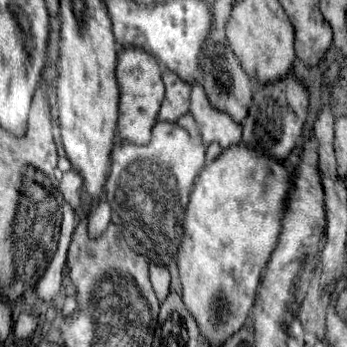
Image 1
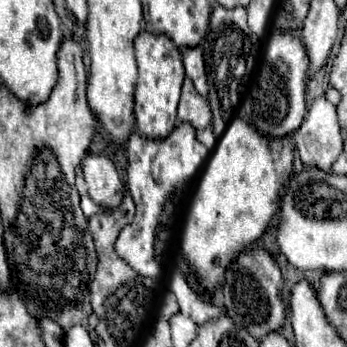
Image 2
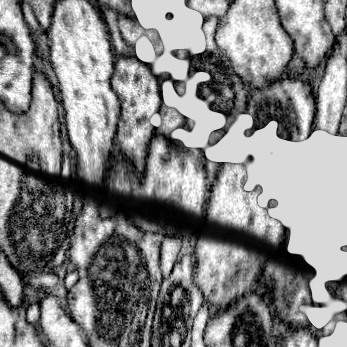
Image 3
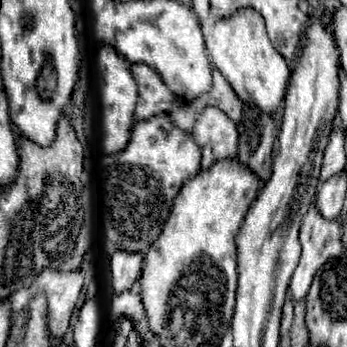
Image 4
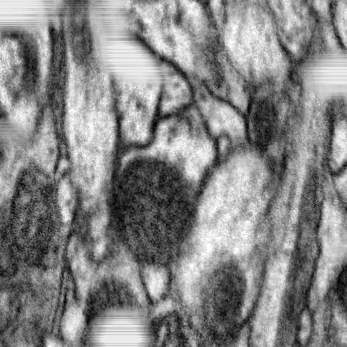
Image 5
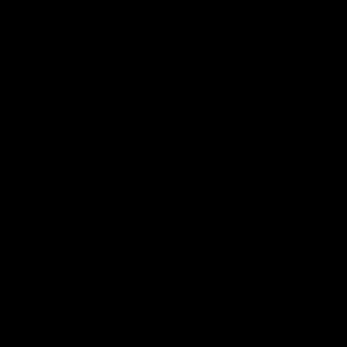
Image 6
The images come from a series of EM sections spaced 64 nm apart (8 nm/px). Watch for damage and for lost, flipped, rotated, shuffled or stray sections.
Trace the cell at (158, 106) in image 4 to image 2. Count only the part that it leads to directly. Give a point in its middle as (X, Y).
(191, 107)

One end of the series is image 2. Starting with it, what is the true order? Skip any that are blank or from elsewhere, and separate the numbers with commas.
2, 3, 1, 5, 4

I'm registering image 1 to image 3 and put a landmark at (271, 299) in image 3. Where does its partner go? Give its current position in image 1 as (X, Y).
(264, 329)

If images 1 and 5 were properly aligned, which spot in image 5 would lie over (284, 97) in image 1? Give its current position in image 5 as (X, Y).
(280, 92)

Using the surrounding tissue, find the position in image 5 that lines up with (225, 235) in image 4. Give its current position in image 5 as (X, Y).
(247, 232)

